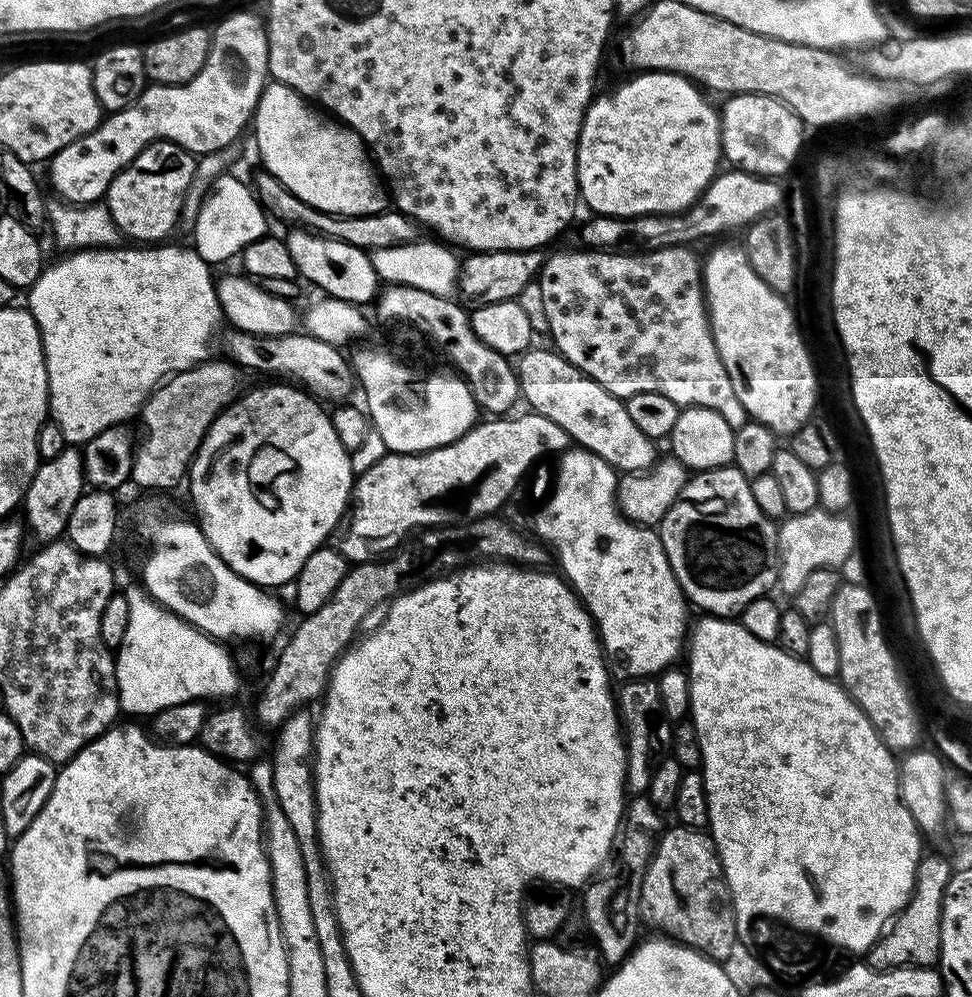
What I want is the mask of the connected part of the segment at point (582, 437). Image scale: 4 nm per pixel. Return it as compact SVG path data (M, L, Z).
M533 347L525 351L519 357L518 375L520 377L520 395L523 403L528 403L527 407L540 416L550 418L550 422L558 422L562 426L567 439L575 442L581 449L593 452L598 458L602 458L616 472L620 474L635 474L637 472L647 472L658 459L656 453L657 445L647 436L638 430L638 426L630 419L628 405L620 397L607 392L602 385L594 382L589 376L585 376L569 360L565 360L559 352L544 348Z

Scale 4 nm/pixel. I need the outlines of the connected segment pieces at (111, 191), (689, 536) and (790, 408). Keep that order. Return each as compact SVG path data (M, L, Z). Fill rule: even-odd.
M157 142L143 148L108 184L106 207L114 218L117 229L132 242L164 242L172 231L177 231L184 199L196 176L194 156L177 144Z
M735 466L712 468L708 472L695 473L695 475L689 479L688 483L684 485L683 490L680 491L680 497L676 499L674 506L670 506L670 510L661 518L658 525L660 541L666 550L666 558L678 578L680 588L683 590L685 597L687 597L695 607L697 604L697 606L701 608L699 610L701 613L725 618L735 617L747 604L754 602L759 596L769 595L769 593L773 591L771 588L775 589L777 587L780 574L780 555L776 549L776 529L777 525L774 523L773 517L762 514L758 502L754 502L754 494L752 493L749 477L741 473Z
M743 247L714 249L708 257L703 257L702 270L708 273L708 280L703 286L708 321L712 323L712 337L742 406L753 421L764 425L773 434L791 437L793 432L813 419L812 411L816 412L818 408L818 393L812 385L815 374L808 370L797 313L793 306L788 305L785 297L770 290L770 286L766 286L766 282L754 274Z

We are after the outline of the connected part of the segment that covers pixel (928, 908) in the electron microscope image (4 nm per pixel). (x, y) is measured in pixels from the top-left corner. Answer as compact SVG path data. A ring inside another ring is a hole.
M921 855L916 871L916 885L906 907L900 909L890 927L868 949L866 962L877 970L885 968L930 968L940 963L940 939L942 938L942 906L944 891L950 882L954 868L944 856Z

